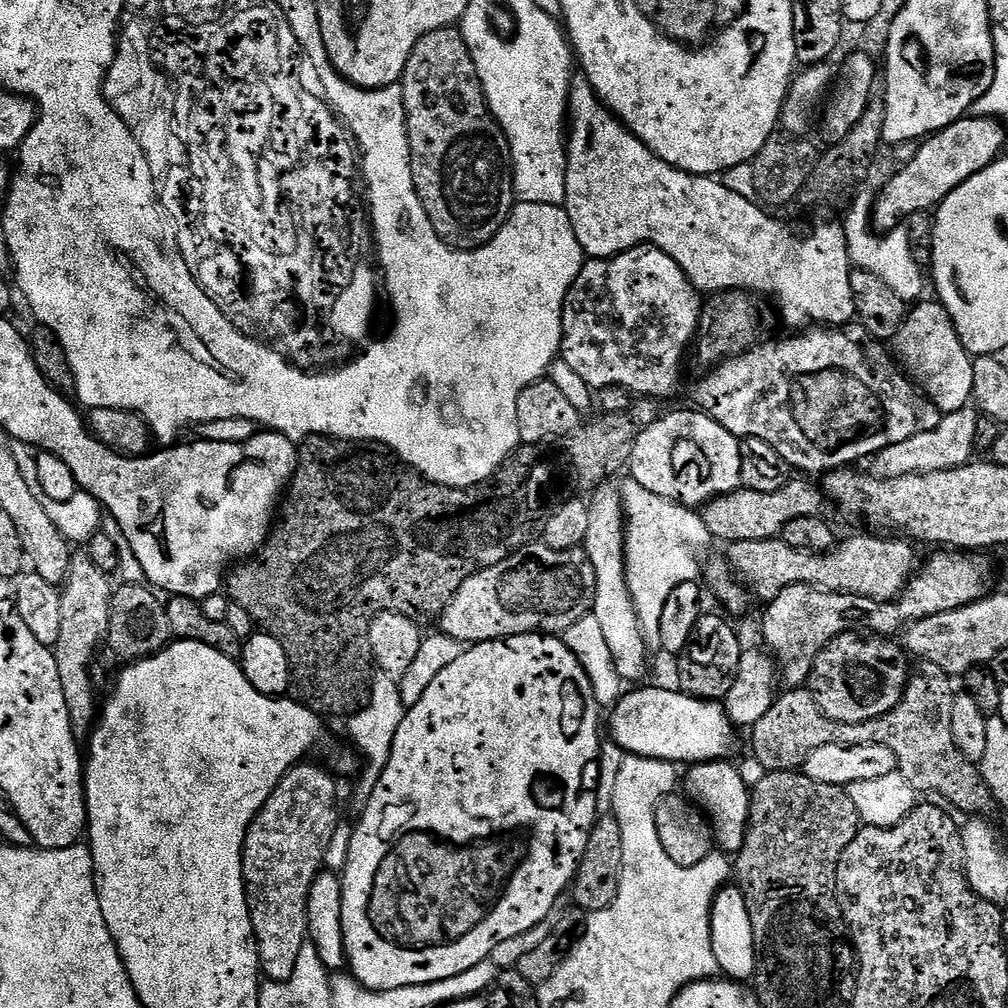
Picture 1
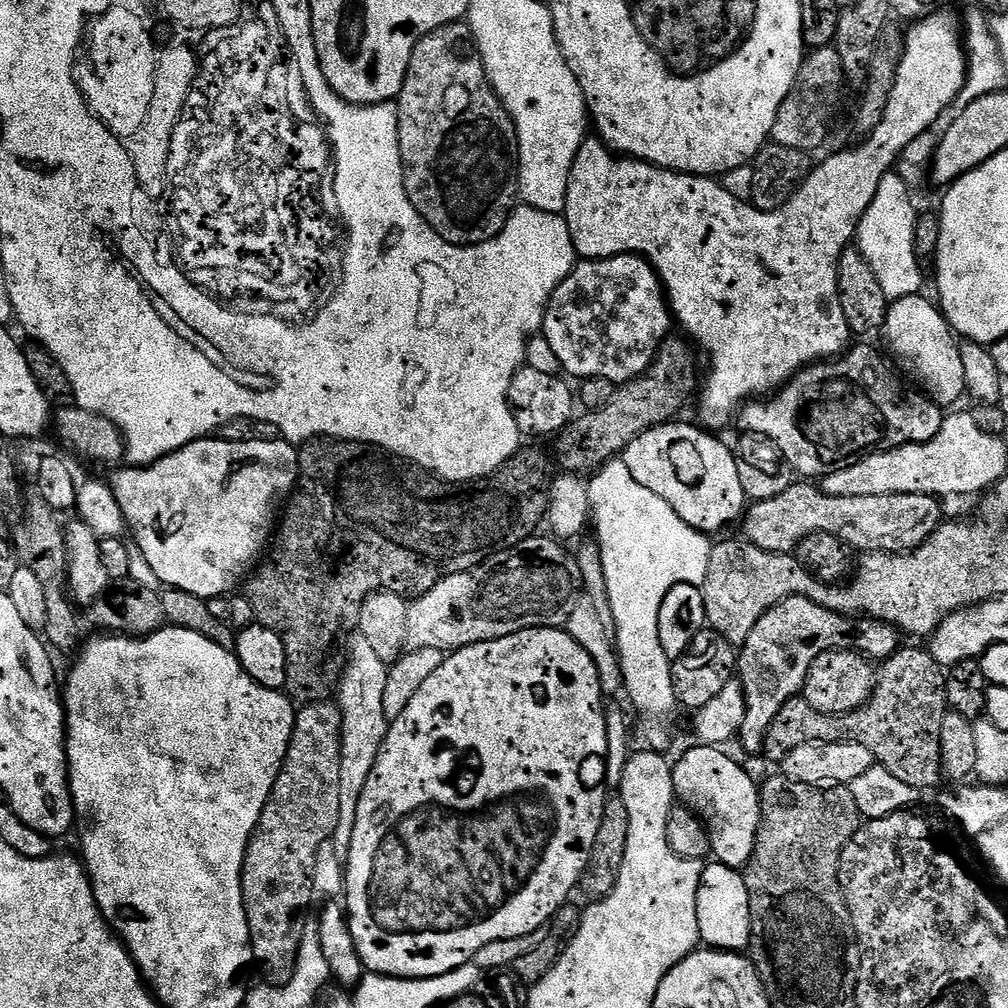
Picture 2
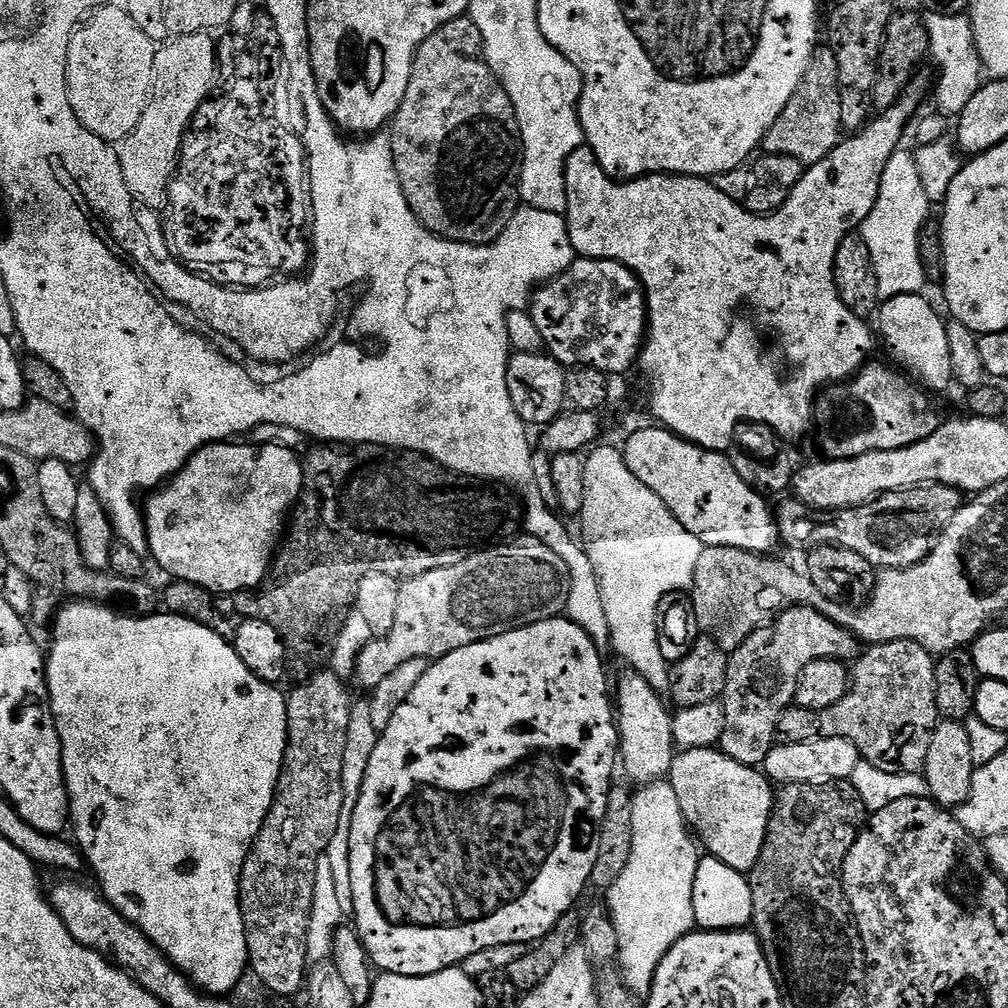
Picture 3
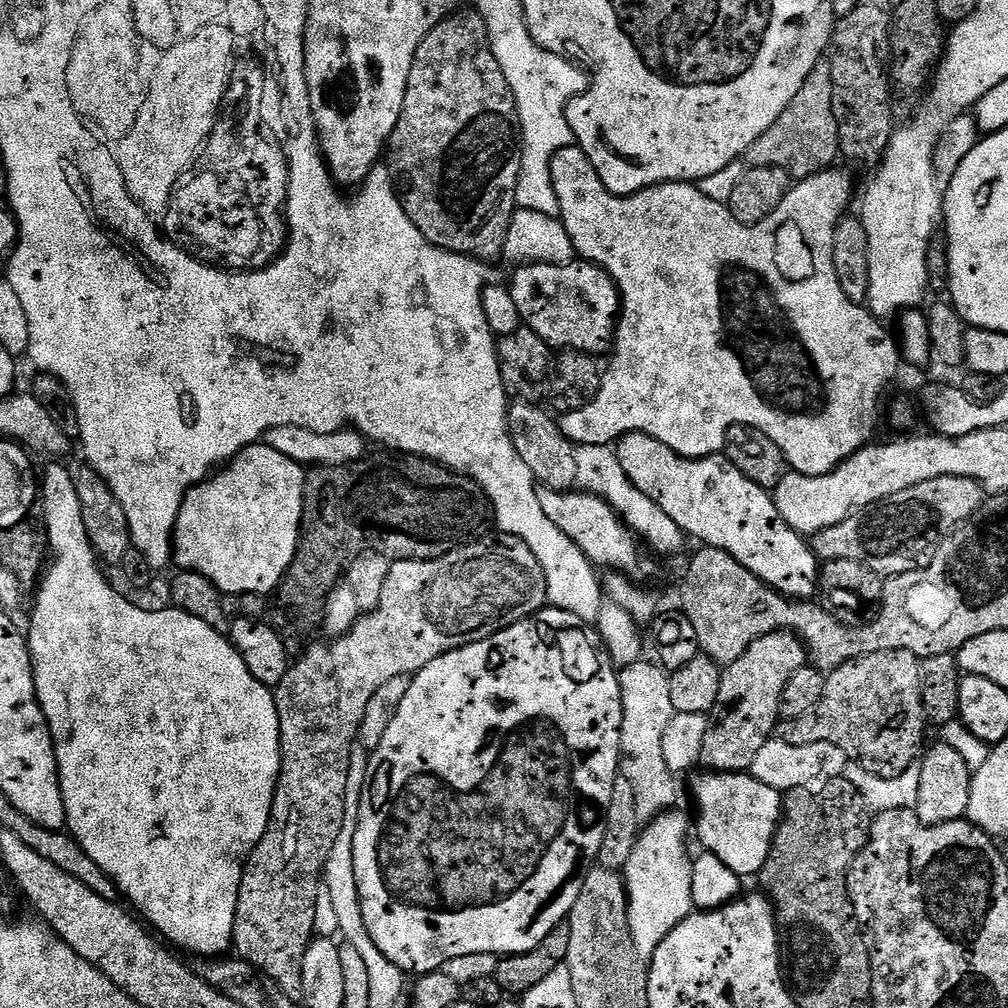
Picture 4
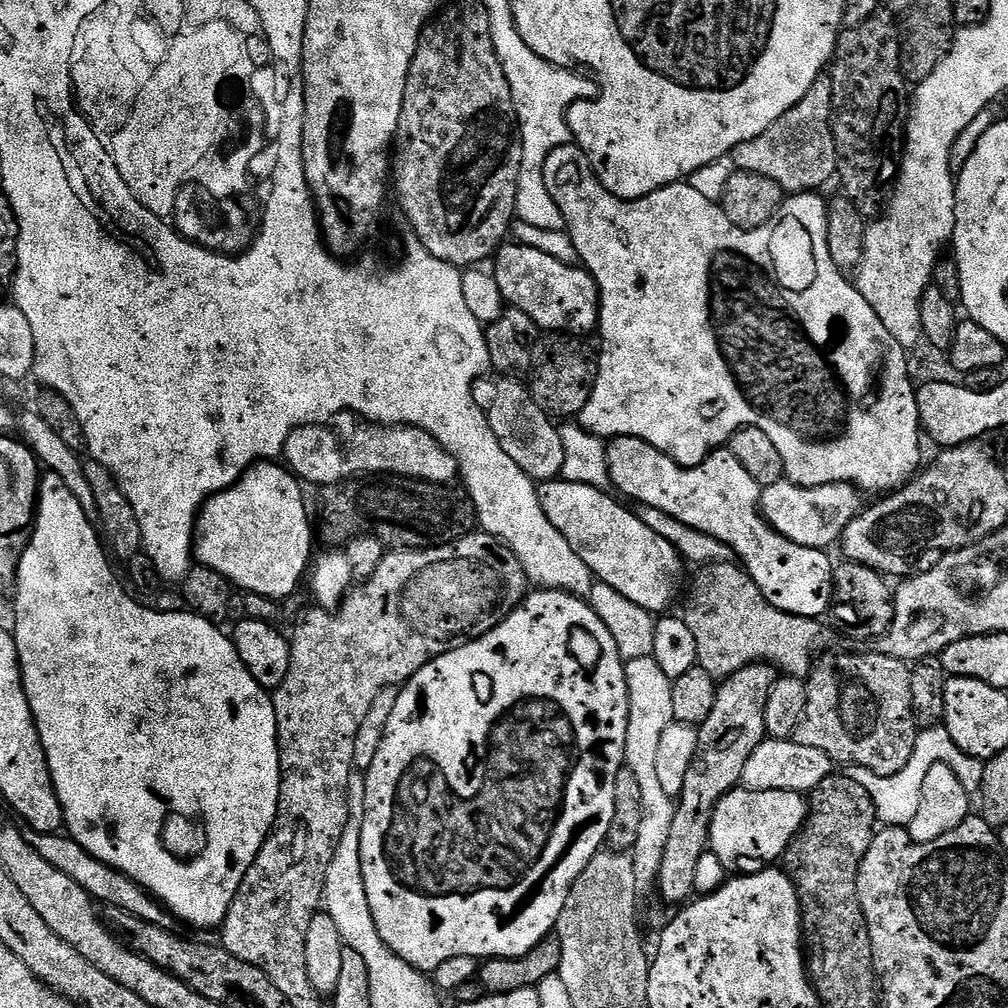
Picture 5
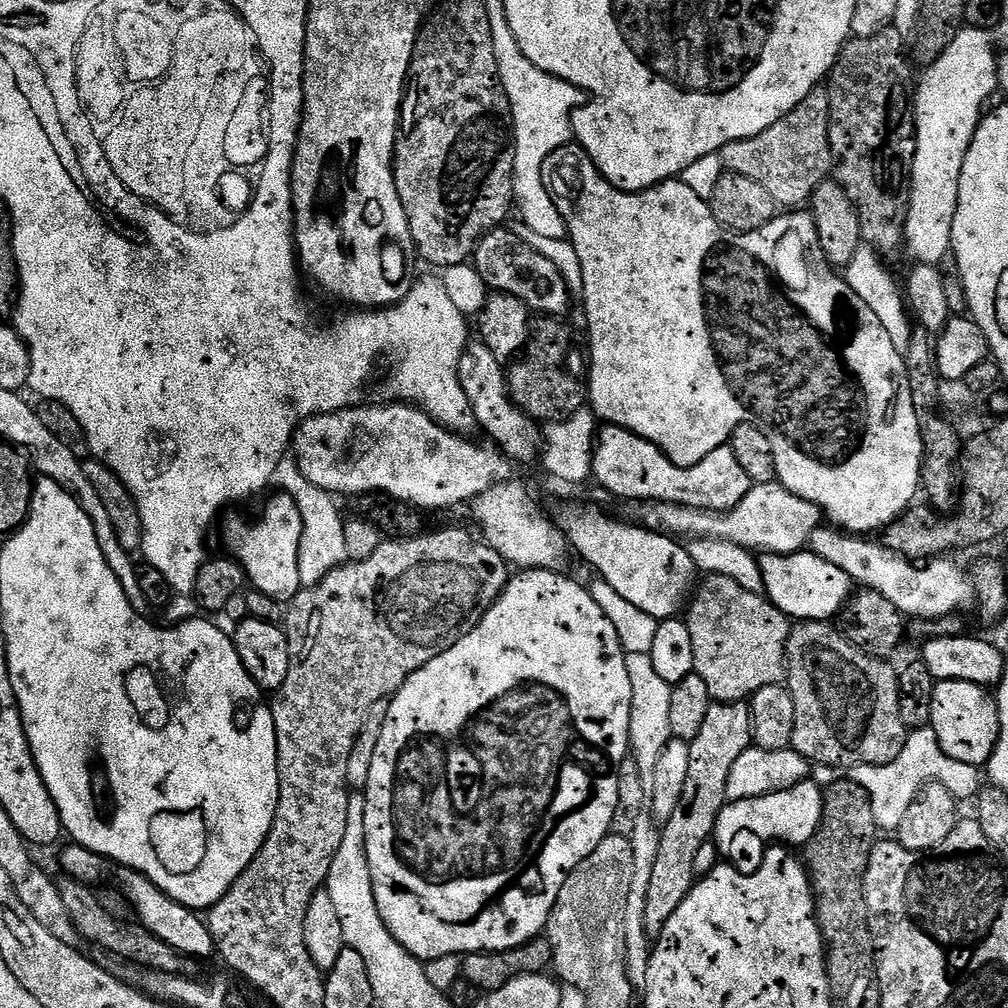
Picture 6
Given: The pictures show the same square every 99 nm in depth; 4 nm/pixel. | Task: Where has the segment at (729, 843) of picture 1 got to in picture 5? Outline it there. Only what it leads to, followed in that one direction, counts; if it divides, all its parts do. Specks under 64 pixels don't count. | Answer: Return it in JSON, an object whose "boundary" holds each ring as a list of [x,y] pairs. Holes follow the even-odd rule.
{"boundary":[[[737,786],[724,795],[716,804],[710,822],[708,842],[713,852],[725,866],[736,864],[739,860],[764,860],[760,862],[776,862],[783,857],[784,851],[808,818],[809,801],[799,792],[786,790],[750,790]]]}

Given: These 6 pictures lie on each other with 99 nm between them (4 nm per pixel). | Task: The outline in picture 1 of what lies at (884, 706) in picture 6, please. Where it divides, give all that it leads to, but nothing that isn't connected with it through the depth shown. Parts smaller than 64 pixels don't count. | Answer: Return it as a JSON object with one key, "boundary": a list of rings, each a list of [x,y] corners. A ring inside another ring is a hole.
{"boundary":[[[920,660],[917,665],[917,668],[916,665],[914,668],[916,692],[912,692],[913,690],[905,691],[904,699],[894,706],[892,712],[887,712],[884,716],[867,720],[861,724],[843,724],[831,720],[820,709],[818,702],[812,697],[811,691],[807,687],[801,686],[784,690],[781,696],[779,693],[773,699],[770,710],[766,710],[766,714],[762,714],[762,718],[758,718],[758,722],[751,725],[751,755],[756,756],[758,762],[762,762],[765,772],[790,772],[799,769],[805,758],[818,746],[830,746],[831,744],[877,744],[878,746],[886,746],[886,750],[890,750],[896,755],[898,771],[904,775],[906,782],[910,782],[910,786],[914,786],[914,790],[918,794],[937,792],[945,800],[945,802],[943,801],[945,805],[953,804],[960,812],[988,814],[984,812],[994,808],[991,788],[985,782],[979,767],[970,763],[962,754],[962,750],[958,750],[958,746],[954,746],[954,734],[950,731],[950,706],[954,695],[954,689],[952,689],[953,677],[942,671],[938,666],[934,666],[934,662]]]}

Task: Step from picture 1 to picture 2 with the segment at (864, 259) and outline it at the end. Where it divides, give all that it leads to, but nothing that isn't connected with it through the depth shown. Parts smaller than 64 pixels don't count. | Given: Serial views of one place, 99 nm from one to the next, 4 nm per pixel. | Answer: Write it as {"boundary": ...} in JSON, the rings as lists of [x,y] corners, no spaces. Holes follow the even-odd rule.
{"boundary":[[[928,129],[903,149],[901,160],[896,166],[896,174],[884,176],[882,182],[878,182],[874,202],[870,202],[866,214],[862,214],[860,224],[856,227],[855,243],[866,262],[870,262],[870,270],[874,270],[878,286],[882,286],[882,294],[886,294],[889,301],[915,296],[921,291],[922,273],[914,258],[914,226],[918,208],[912,205],[912,196],[908,189],[918,190],[924,180],[926,182],[925,169],[923,172],[920,165],[927,165],[935,156],[940,137],[935,132]]]}

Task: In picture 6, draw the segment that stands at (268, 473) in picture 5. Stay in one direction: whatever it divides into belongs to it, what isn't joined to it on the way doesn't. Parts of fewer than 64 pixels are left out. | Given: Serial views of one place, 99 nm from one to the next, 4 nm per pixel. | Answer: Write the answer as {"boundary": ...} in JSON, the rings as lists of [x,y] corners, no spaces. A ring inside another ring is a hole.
{"boundary":[[[287,494],[276,497],[264,508],[264,516],[253,524],[247,524],[236,516],[224,528],[224,540],[228,543],[231,559],[237,560],[244,569],[247,583],[262,594],[281,602],[290,602],[302,591],[298,578],[298,546],[302,542],[302,514]]]}

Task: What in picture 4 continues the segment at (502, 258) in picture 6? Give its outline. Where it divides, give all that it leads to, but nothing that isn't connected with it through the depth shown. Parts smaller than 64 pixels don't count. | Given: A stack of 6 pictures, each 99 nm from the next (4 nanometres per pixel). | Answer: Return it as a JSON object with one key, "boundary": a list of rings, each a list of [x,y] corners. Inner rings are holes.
{"boundary":[[[524,262],[512,276],[510,287],[514,306],[518,306],[518,314],[523,327],[534,330],[538,338],[542,338],[552,350],[571,350],[585,352],[600,358],[611,353],[616,339],[616,321],[620,318],[620,292],[612,275],[587,262],[570,264],[537,264]]]}

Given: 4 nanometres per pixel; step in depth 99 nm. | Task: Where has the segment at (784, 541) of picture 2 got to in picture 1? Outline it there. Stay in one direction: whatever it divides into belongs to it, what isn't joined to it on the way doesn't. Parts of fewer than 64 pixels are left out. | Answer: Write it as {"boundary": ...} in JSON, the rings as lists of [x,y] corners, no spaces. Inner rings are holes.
{"boundary":[[[789,479],[782,490],[773,492],[759,492],[741,486],[724,496],[716,496],[699,509],[702,522],[706,522],[709,537],[713,541],[724,540],[725,545],[751,540],[775,540],[783,533],[786,522],[794,518],[821,515],[820,507],[826,504],[825,497],[817,487],[811,488],[804,480],[807,479]]]}

